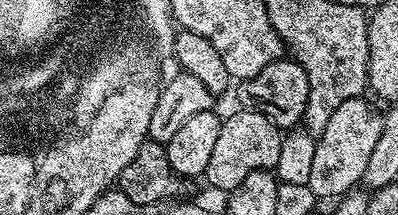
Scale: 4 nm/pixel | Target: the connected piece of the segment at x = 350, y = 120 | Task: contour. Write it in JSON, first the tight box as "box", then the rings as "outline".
{"box":[307,96,382,199],"outline":[[[357,96],[345,100],[333,112],[324,132],[317,136],[312,174],[307,181],[307,186],[315,194],[316,199],[335,197],[338,199],[350,193],[362,181],[365,168],[368,167],[369,159],[373,154],[374,145],[380,140],[382,131],[382,113],[377,112],[364,97]]]}

